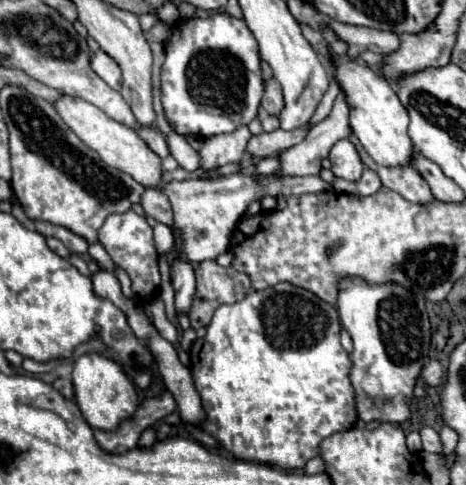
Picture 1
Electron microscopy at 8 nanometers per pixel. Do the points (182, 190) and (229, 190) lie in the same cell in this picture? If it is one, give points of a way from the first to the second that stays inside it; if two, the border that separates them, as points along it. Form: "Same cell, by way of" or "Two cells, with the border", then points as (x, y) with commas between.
Same cell, by way of (207, 185)

